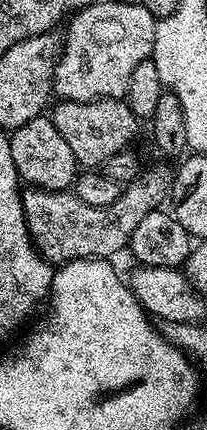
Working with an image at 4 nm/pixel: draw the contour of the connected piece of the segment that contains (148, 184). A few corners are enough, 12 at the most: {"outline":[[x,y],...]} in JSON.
{"outline":[[153,165],[107,207],[26,188],[25,222],[53,263],[112,258],[175,178]]}

